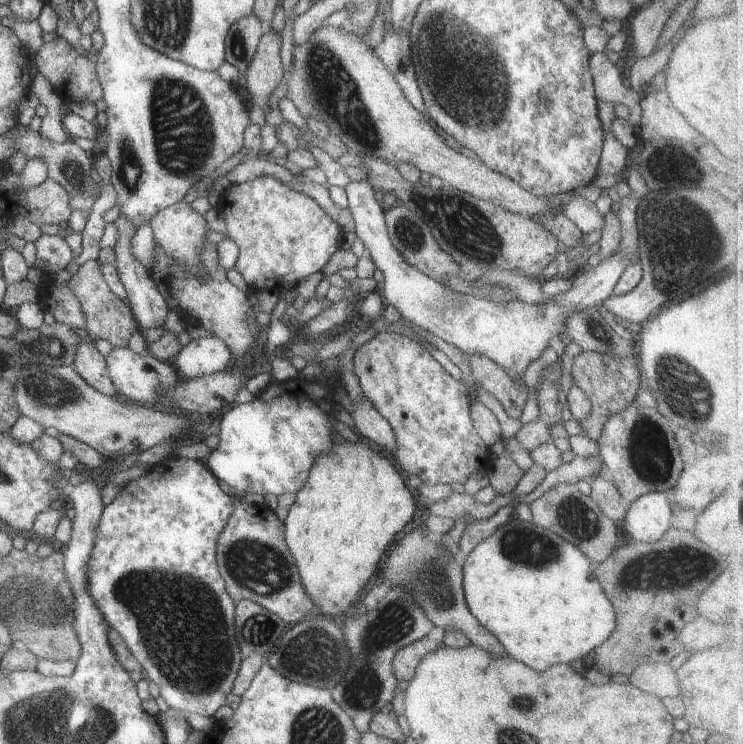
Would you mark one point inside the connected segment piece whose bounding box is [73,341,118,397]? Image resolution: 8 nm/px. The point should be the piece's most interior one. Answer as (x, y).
(90, 364)

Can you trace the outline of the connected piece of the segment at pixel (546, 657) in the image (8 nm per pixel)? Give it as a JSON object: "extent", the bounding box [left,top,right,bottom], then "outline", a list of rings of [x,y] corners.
{"extent":[462,516,616,672],"outline":[[[515,516],[506,521],[501,527],[498,527],[490,538],[485,538],[478,543],[468,556],[462,557],[463,591],[466,604],[470,612],[485,626],[498,640],[503,644],[503,648],[512,659],[520,661],[526,666],[537,670],[538,672],[546,670],[554,665],[570,664],[574,660],[580,660],[587,654],[590,654],[594,648],[598,648],[602,642],[608,640],[608,637],[616,628],[616,612],[611,600],[606,596],[602,585],[594,576],[594,566],[591,560],[578,548],[573,542],[558,536],[551,530],[536,526],[530,521],[521,521]]]}

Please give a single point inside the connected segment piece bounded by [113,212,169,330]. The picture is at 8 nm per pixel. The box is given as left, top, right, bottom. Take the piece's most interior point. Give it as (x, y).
(148, 306)

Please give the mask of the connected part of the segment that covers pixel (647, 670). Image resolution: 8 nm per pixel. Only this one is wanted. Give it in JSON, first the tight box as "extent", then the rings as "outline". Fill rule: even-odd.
{"extent":[629,664,678,700],"outline":[[[640,664],[629,675],[630,684],[662,700],[667,697],[677,698],[678,678],[672,668],[666,670],[662,664]]]}

